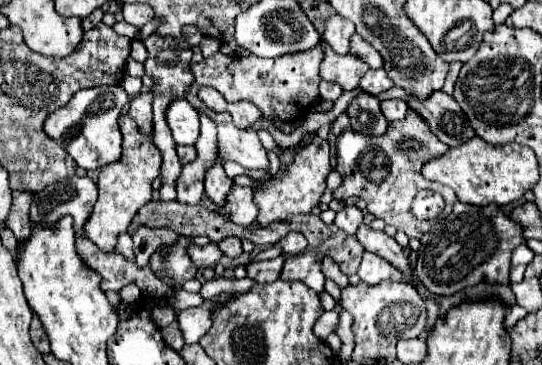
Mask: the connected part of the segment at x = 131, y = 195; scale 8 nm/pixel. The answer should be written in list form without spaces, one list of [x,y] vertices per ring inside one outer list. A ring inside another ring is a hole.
[[[129,114],[119,116],[119,128],[123,134],[123,156],[115,164],[107,164],[99,172],[99,200],[93,208],[91,218],[85,224],[85,236],[95,242],[101,250],[111,252],[117,246],[117,236],[127,232],[133,216],[151,200],[151,184],[159,176],[161,154],[151,138],[139,134],[135,120]]]

